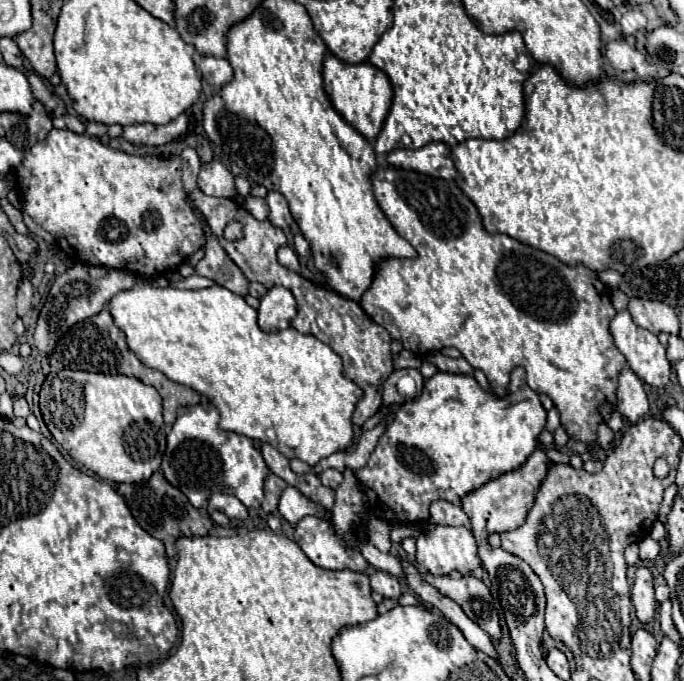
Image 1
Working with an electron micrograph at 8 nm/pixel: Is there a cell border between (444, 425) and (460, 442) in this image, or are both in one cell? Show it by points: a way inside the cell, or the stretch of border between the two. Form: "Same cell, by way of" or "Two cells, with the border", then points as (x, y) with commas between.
Same cell, by way of (454, 415), (460, 429)

